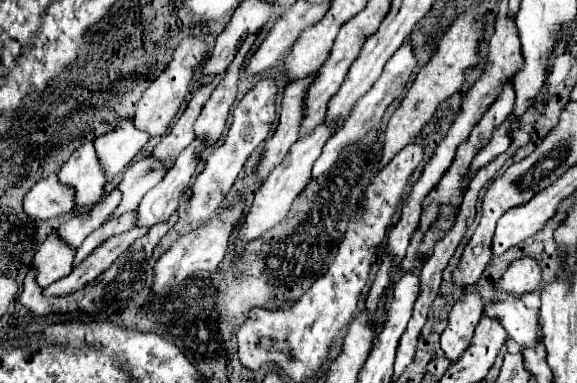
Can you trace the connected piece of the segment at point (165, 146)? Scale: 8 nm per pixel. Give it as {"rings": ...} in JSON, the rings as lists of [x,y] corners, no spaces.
{"rings":[[[217,74],[217,76],[213,78],[213,82],[203,84],[203,86],[193,94],[193,98],[189,100],[187,108],[175,118],[175,122],[173,122],[171,128],[169,128],[169,132],[167,132],[167,134],[159,140],[159,144],[155,146],[153,156],[157,156],[157,158],[163,160],[163,162],[171,162],[171,160],[175,160],[175,158],[179,156],[179,152],[183,150],[183,146],[189,146],[189,144],[193,142],[193,138],[195,138],[193,124],[195,124],[195,120],[199,118],[203,104],[209,100],[211,92],[215,90],[215,86],[217,86],[221,80],[223,80],[223,74]]]}

